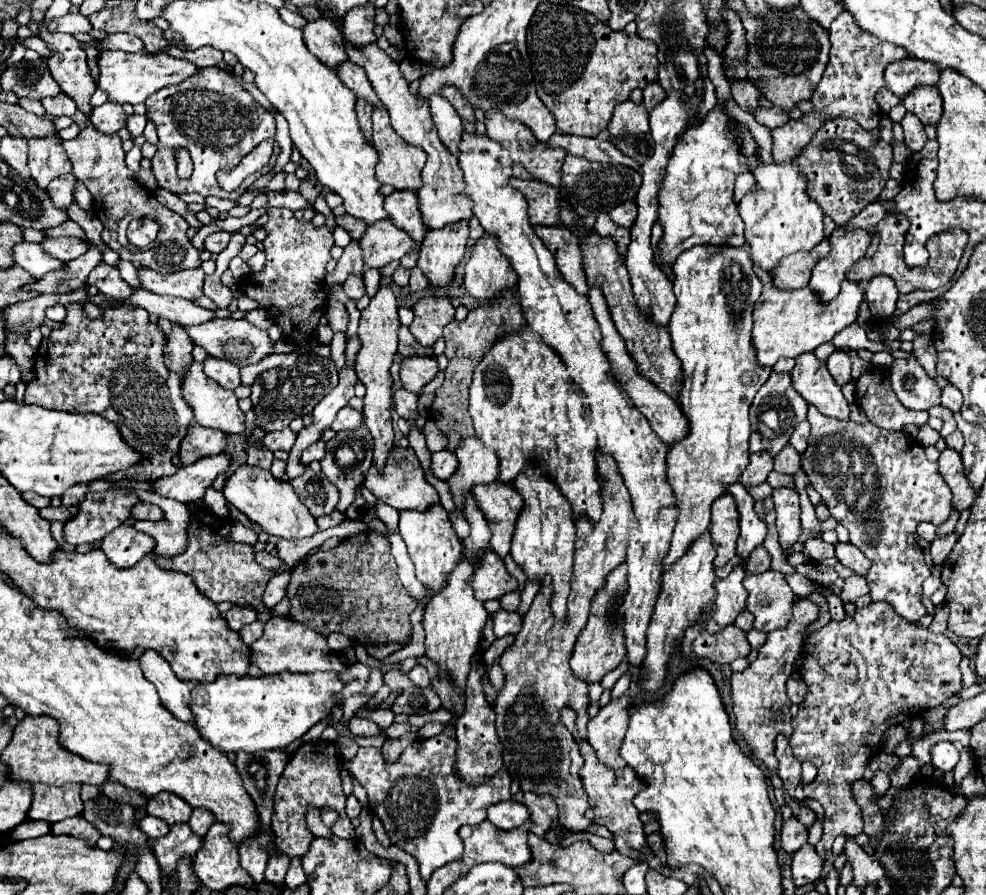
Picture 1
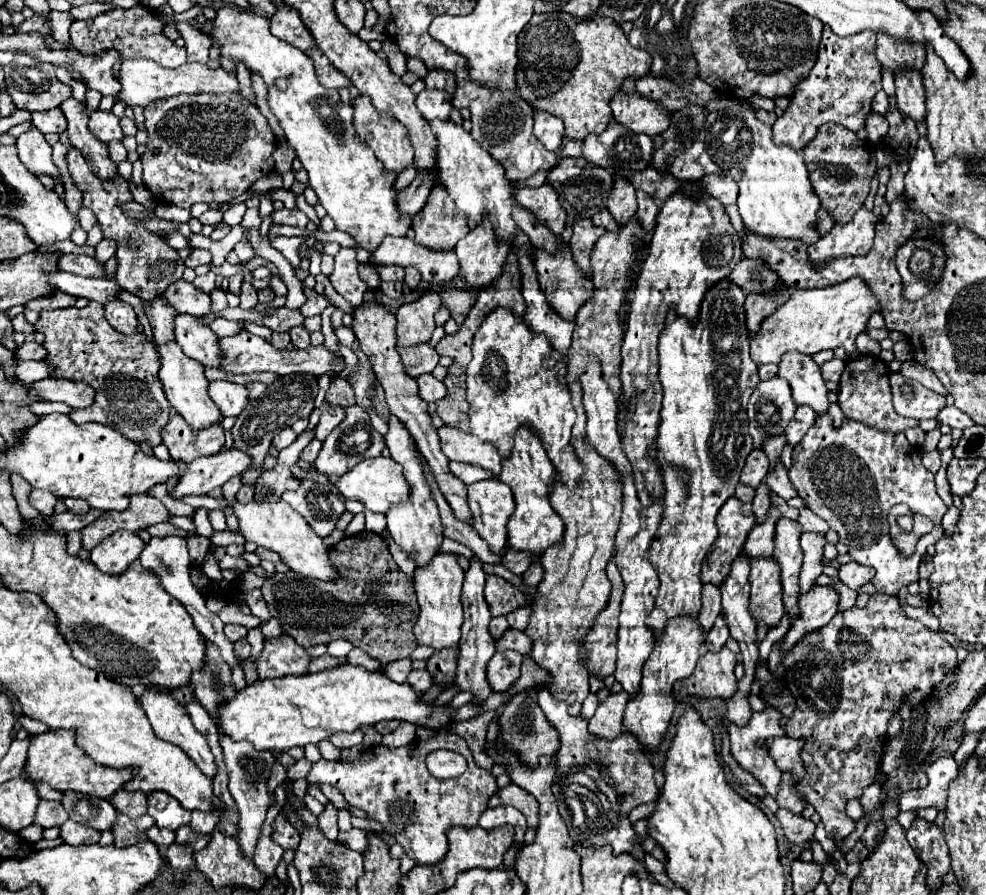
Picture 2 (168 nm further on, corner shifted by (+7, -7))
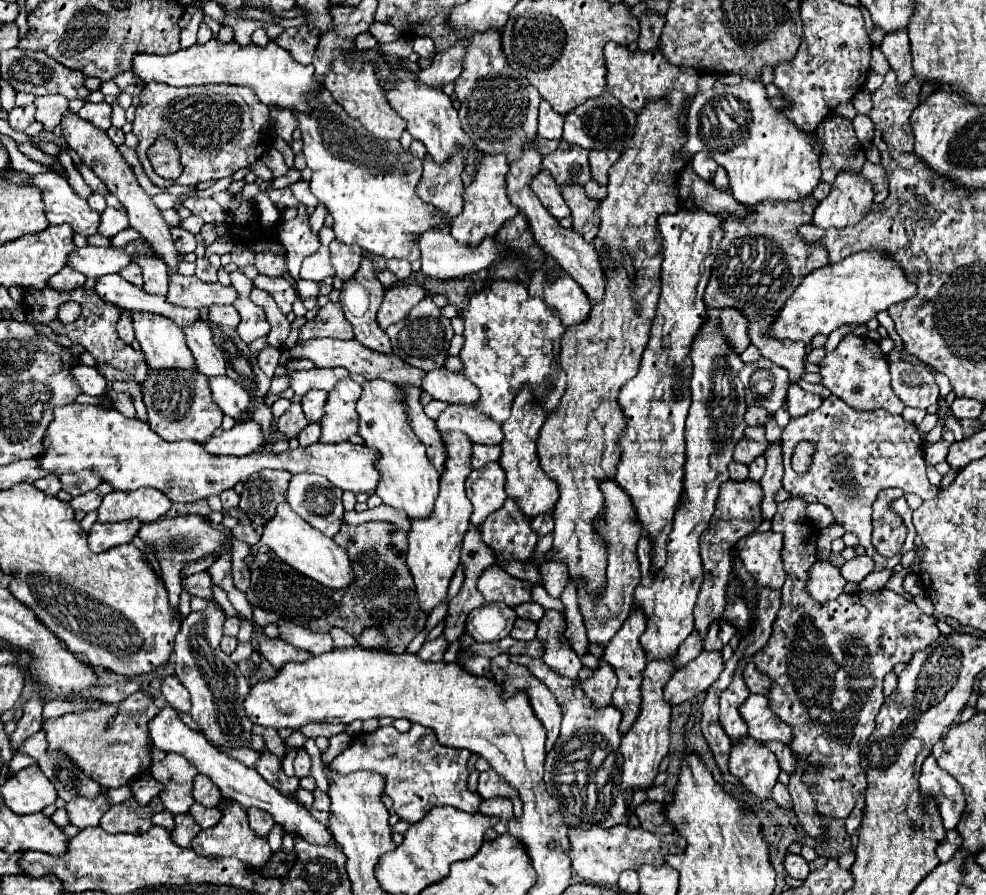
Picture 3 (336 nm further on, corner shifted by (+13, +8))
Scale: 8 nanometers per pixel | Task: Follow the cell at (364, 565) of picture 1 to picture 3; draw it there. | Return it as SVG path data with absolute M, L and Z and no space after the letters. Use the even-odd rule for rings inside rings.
M365 522L359 526L343 524L333 540L343 546L351 558L351 568L355 580L339 590L321 586L315 580L295 572L285 562L269 560L265 566L251 570L251 586L245 592L253 606L281 616L287 622L303 626L311 632L329 632L333 628L343 628L351 636L361 636L369 628L377 628L387 638L387 652L401 654L407 644L423 630L427 616L421 614L417 594L413 588L413 578L405 564L407 556L407 536L387 522ZM375 610L387 610L387 620L373 622L371 614Z

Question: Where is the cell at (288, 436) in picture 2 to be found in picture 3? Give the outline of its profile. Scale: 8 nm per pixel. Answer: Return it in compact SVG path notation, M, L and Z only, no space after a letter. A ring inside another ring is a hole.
M291 404L289 406L289 410L279 418L279 424L277 424L277 428L283 432L283 434L287 434L287 436L297 436L301 430L301 426L305 426L307 424L307 420L305 420L305 416L303 416L303 410L301 410L301 406L299 404Z

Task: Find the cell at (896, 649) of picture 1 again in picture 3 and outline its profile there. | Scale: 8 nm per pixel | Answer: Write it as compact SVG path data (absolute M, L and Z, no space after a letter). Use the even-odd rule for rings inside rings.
M789 498L789 500L785 500L785 502L779 504L777 514L775 514L773 520L771 520L771 530L783 534L783 552L781 552L781 558L783 558L783 568L785 568L787 576L785 576L785 584L783 584L783 588L781 588L781 608L779 608L779 614L777 614L777 618L775 618L775 622L773 622L773 634L771 634L769 642L765 644L765 648L759 650L759 652L753 656L753 662L755 662L757 668L759 668L761 672L765 672L765 674L771 678L771 682L773 682L773 684L771 684L771 692L769 692L769 706L771 706L771 710L773 710L781 720L785 720L785 722L793 728L793 742L791 742L793 754L795 754L797 758L801 756L801 758L809 760L809 764L807 764L807 768L805 768L805 772L803 772L803 782L809 786L809 790L811 790L811 794L813 794L813 798L815 798L815 802L817 802L817 812L819 812L821 816L829 816L829 818L847 818L847 816L851 814L855 802L857 802L857 796L867 788L865 770L861 768L861 748L863 748L863 744L869 742L869 738L871 738L871 734L873 734L873 730L875 730L875 718L877 718L877 712L879 712L881 702L883 702L881 682L883 682L885 674L891 672L893 666L899 664L899 662L909 664L911 658L913 658L913 654L925 650L927 646L931 646L931 644L941 636L941 632L939 632L939 628L937 628L933 616L923 614L923 612L915 606L915 602L905 600L901 594L897 594L897 592L893 592L893 590L889 590L889 588L881 588L881 590L875 590L875 592L855 592L855 594L842 593L837 599L827 601L824 604L813 602L813 598L809 596L809 592L805 592L805 578L807 578L807 572L809 572L811 564L817 560L815 546L817 546L819 530L817 530L813 524L809 524L809 520L807 520L807 516L805 516L805 504L807 504L807 502L805 502L803 498Z

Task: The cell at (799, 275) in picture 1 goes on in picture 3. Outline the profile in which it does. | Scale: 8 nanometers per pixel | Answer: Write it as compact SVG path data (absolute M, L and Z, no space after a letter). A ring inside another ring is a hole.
M723 308L721 324L725 324L725 336L729 336L729 340L733 340L733 348L737 348L737 352L743 352L751 344L749 320L745 316L741 316L741 312L737 308Z

